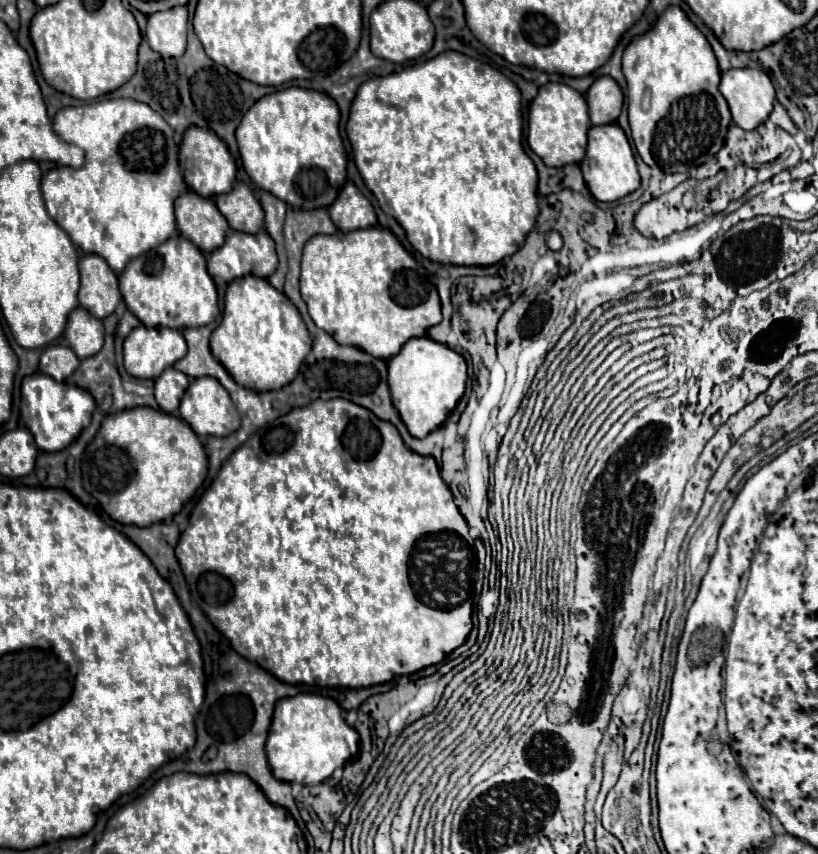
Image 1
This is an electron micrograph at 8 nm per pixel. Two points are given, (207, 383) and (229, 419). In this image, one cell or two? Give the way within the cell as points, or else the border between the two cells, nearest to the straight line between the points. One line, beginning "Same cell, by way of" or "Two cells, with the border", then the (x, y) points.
Same cell, by way of (218, 416)

